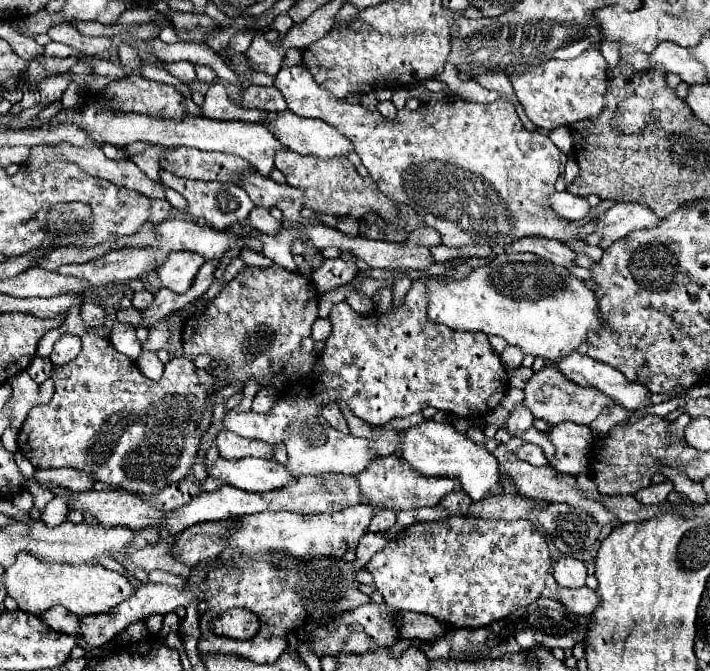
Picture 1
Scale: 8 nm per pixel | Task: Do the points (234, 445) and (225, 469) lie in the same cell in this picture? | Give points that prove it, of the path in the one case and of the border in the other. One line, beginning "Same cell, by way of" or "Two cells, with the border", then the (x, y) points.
Two cells, with the border (220, 457), (226, 458), (227, 460), (240, 460), (241, 458), (248, 457), (266, 458), (267, 460), (272, 460), (275, 458)

